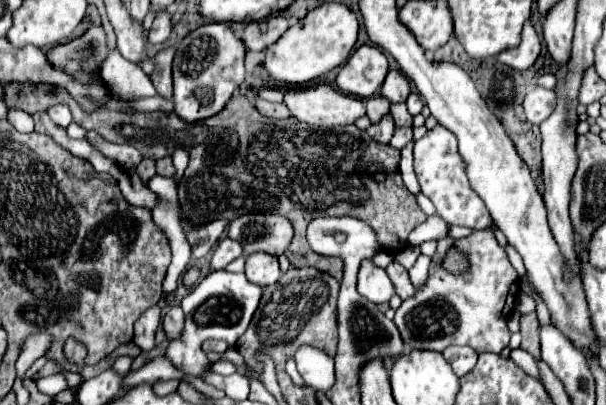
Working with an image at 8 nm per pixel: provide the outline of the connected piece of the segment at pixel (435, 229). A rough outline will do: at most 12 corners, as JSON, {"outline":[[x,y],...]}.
{"outline":[[432,215],[410,233],[408,243],[448,237],[450,225]]}

